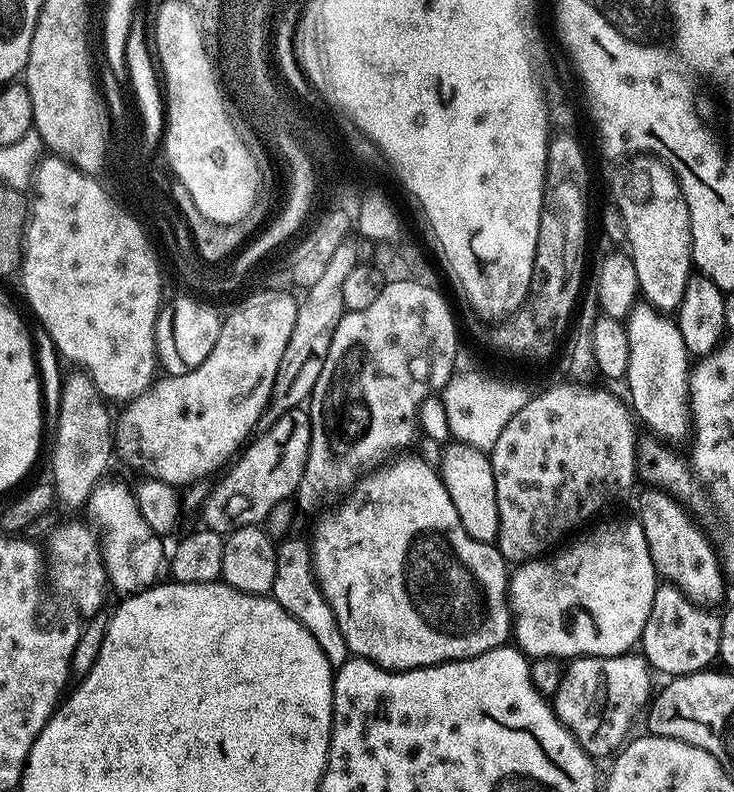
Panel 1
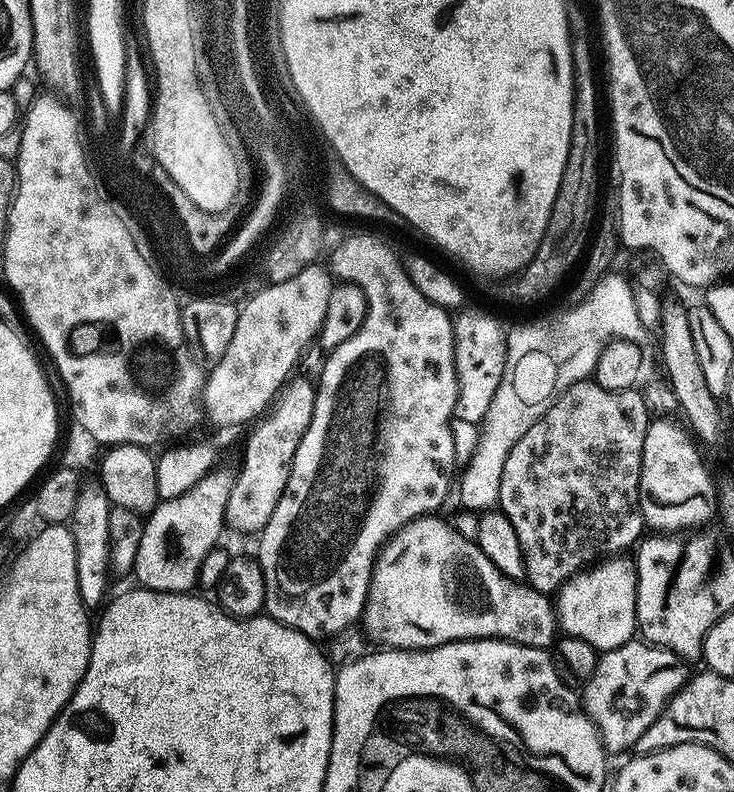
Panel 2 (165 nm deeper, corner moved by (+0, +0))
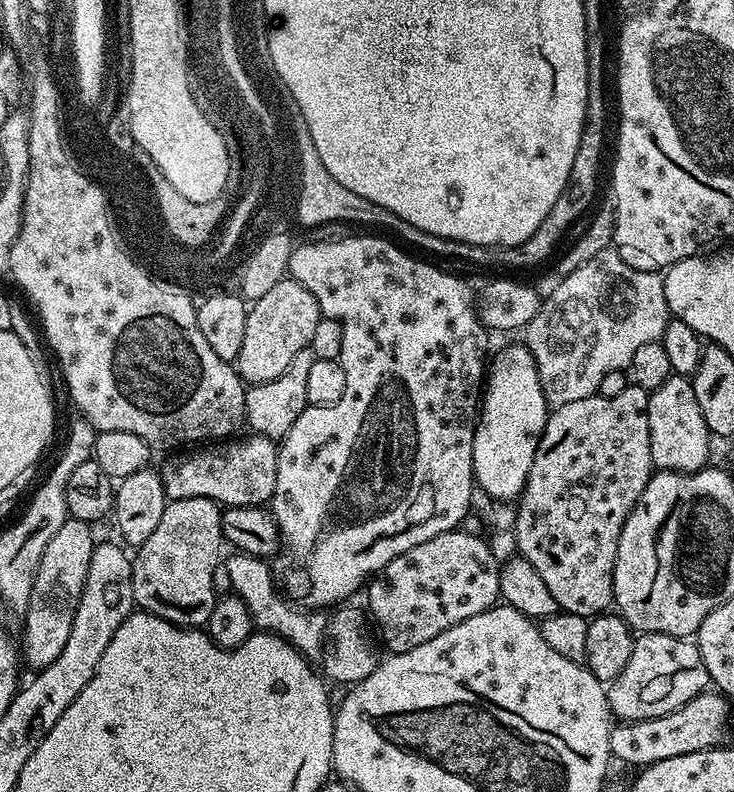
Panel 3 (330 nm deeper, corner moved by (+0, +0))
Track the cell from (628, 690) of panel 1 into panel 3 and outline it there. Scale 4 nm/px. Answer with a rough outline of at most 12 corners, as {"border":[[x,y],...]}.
{"border":[[645,632],[607,685],[617,721],[665,716],[709,684],[700,647]]}

